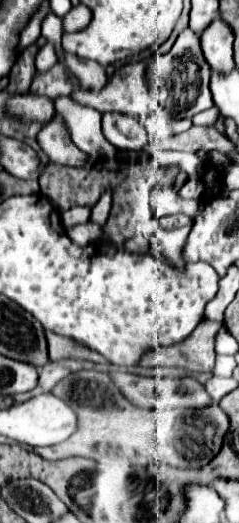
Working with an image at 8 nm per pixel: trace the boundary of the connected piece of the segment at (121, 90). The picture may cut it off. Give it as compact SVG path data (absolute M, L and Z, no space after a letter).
M127 63L109 77L103 89L73 91L71 99L79 105L95 107L101 113L117 111L141 117L147 111L147 99L151 99L149 87L147 63Z

